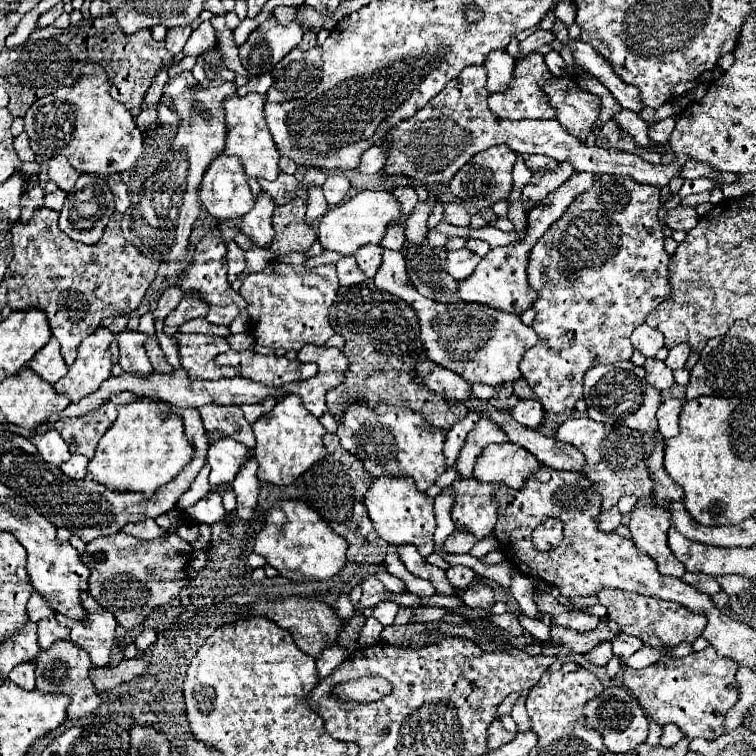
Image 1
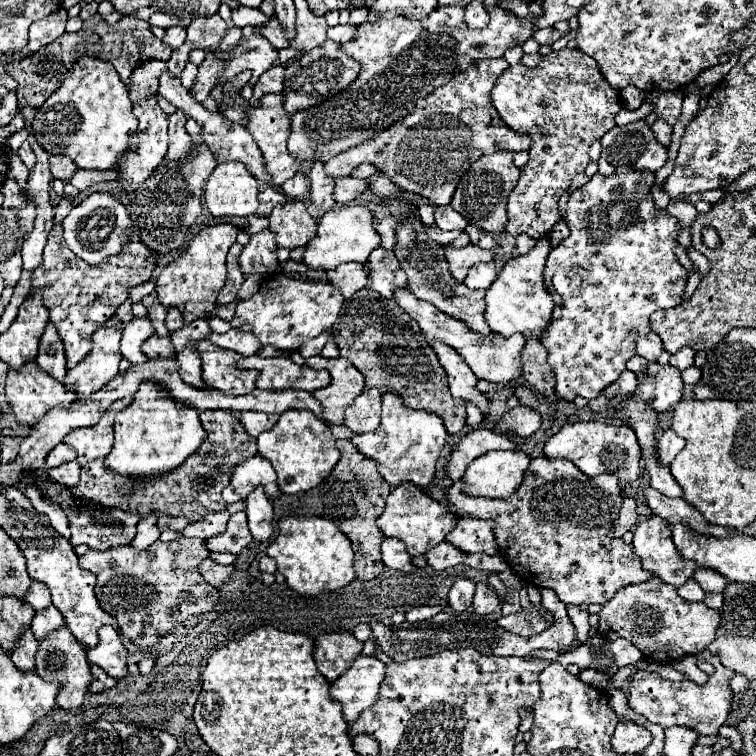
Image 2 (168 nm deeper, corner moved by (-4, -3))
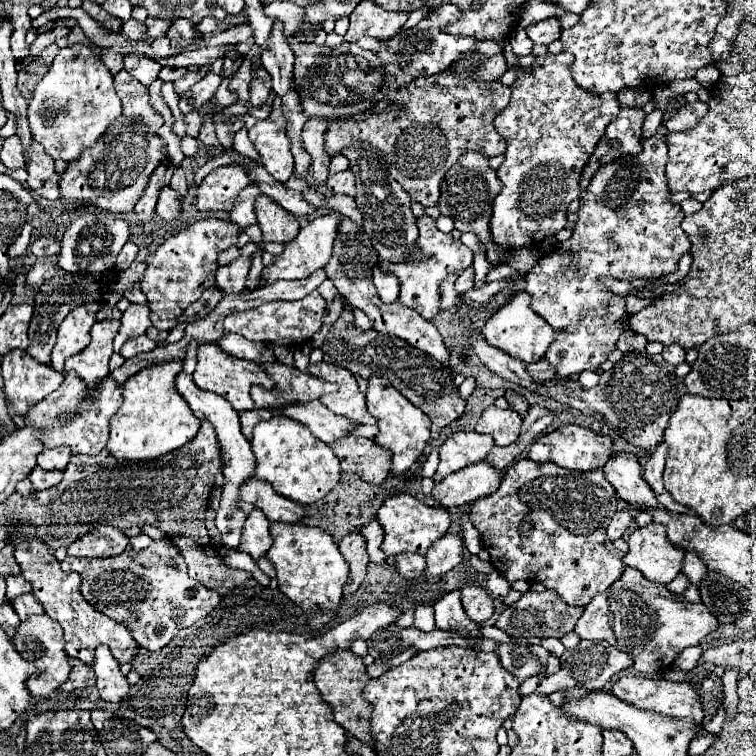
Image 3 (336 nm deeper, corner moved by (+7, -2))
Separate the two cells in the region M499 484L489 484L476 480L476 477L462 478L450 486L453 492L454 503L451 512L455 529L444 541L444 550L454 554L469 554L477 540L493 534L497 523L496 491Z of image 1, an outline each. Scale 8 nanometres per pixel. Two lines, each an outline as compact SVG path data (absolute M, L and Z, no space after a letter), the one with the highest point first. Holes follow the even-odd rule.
M476 477L462 478L450 486L454 503L451 512L455 528L464 528L477 540L493 534L497 523L496 491L499 484L489 484Z
M455 528L444 541L444 550L454 554L469 554L477 539L464 528Z

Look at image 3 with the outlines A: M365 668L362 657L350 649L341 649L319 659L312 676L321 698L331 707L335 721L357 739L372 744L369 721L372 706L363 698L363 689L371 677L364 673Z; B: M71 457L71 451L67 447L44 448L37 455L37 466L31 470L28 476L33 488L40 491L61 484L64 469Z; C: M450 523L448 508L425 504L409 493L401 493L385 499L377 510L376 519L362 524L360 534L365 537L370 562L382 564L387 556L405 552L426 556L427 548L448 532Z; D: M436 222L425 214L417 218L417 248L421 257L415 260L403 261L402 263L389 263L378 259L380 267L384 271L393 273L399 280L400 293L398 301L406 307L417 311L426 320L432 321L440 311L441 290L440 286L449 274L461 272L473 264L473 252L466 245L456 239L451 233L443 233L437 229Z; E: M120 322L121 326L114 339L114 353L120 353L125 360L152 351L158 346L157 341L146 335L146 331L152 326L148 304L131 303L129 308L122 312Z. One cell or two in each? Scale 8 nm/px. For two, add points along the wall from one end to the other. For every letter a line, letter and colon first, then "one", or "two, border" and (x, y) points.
A: one
B: two, border (37, 466), (47, 470), (63, 470)
C: two, border (376, 519), (383, 531), (381, 549), (387, 555)
D: one
E: two, border (145, 334), (143, 333), (131, 338), (120, 349), (120, 352)

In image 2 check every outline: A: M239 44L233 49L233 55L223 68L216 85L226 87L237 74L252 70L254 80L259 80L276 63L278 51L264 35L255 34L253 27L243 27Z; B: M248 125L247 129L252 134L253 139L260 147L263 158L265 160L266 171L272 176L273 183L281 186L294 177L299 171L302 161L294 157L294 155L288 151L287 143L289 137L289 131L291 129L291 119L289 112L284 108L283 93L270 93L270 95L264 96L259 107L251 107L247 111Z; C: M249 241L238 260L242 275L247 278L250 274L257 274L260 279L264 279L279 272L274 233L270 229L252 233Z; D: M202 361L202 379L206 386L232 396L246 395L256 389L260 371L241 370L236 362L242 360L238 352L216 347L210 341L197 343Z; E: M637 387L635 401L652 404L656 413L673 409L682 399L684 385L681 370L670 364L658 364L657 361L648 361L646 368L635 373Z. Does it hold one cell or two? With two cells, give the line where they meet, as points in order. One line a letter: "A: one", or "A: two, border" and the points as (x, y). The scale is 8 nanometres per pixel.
A: one
B: one
C: one
D: one
E: one

